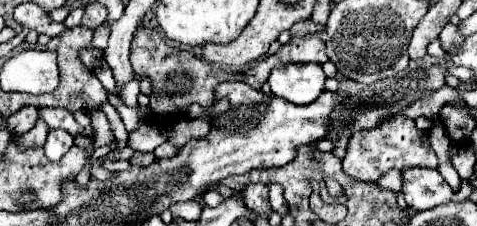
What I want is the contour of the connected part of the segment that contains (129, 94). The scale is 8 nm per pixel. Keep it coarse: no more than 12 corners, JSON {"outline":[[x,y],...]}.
{"outline":[[139,82],[123,88],[121,98],[127,106],[139,106]]}

